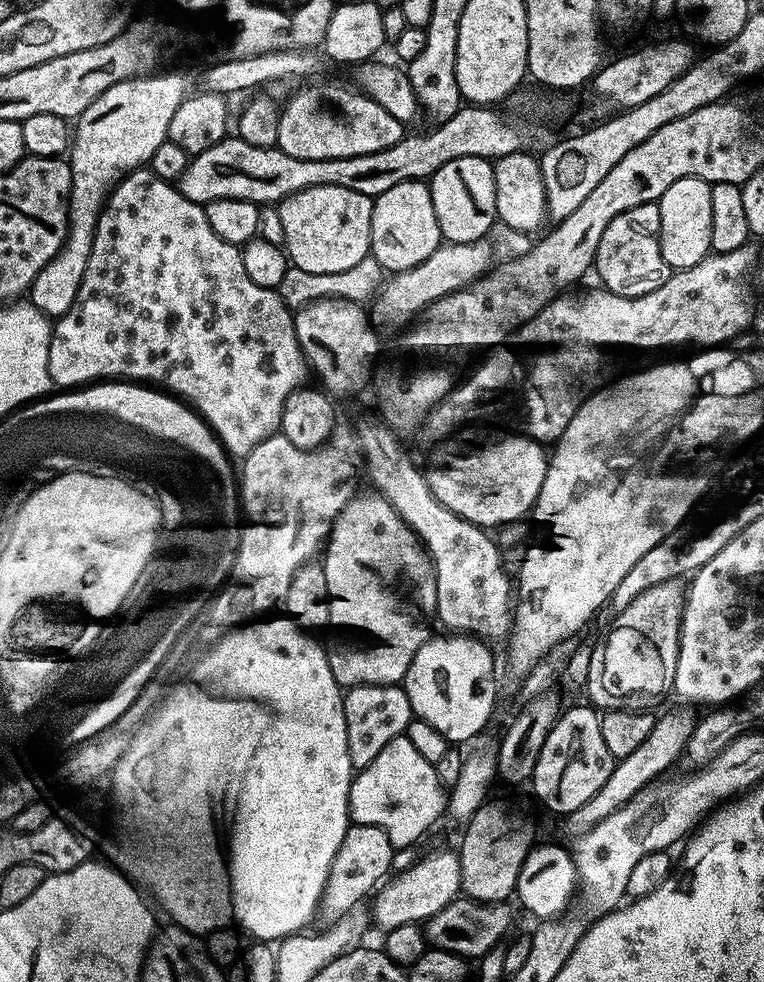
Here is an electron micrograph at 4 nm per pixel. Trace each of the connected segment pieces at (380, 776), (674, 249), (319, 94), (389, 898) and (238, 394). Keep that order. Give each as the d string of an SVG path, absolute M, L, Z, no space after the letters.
M405 734L386 742L378 758L355 773L348 810L355 823L386 830L393 849L411 848L435 826L439 816L445 815L446 788L439 780L436 765L426 762Z
M701 176L678 178L666 194L660 199L660 249L662 258L668 263L669 269L689 268L712 252L710 234L714 213L710 210L710 194L712 185Z
M316 84L313 88L302 89L288 105L283 105L278 122L278 147L299 160L329 160L330 158L354 158L362 154L374 154L386 150L404 139L405 125L401 124L398 118L391 116L377 100L372 99L363 91L357 91L338 93L336 100L340 103L340 116L331 116L330 113L324 112L324 88L322 85Z
M438 850L436 852L430 853L428 856L424 857L424 855L413 865L410 867L407 867L405 870L400 871L400 873L392 882L387 881L378 891L375 895L375 898L373 899L374 906L372 905L371 909L369 907L364 906L364 932L360 932L360 936L356 936L356 944L352 944L352 950L356 950L358 948L363 947L373 935L374 929L376 924L380 923L381 920L384 920L383 929L385 931L388 931L390 929L396 929L400 925L404 924L412 924L412 923L423 923L432 918L432 916L439 912L439 910L444 909L446 906L448 906L454 899L457 899L462 892L463 889L463 882L461 880L461 860L459 853L457 851L450 850Z
M147 167L129 172L112 189L104 208L100 211L94 242L90 250L90 262L86 262L86 274L78 286L78 298L65 316L55 321L50 342L48 373L53 385L60 390L76 390L93 382L112 382L119 378L124 382L147 382L159 386L165 393L187 402L206 423L215 437L231 455L243 458L266 438L277 435L282 418L282 410L288 395L305 383L304 375L310 368L296 337L293 313L275 288L263 288L258 282L250 282L246 274L243 251L237 245L226 242L214 234L201 205L190 202L180 193L179 187L163 180Z

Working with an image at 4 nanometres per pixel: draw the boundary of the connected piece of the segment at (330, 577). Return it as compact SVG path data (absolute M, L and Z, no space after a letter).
M379 495L353 499L336 517L332 534L322 552L328 587L332 648L327 649L330 670L341 689L360 684L399 685L410 664L430 638L428 619L436 616L436 571L421 539L392 505Z

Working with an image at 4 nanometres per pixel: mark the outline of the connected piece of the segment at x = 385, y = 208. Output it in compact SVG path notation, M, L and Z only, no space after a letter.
M407 180L398 182L398 186L390 186L390 190L375 197L372 201L370 234L370 255L385 273L410 270L418 266L418 262L426 262L426 258L430 258L430 254L434 254L442 243L431 187L422 180Z

